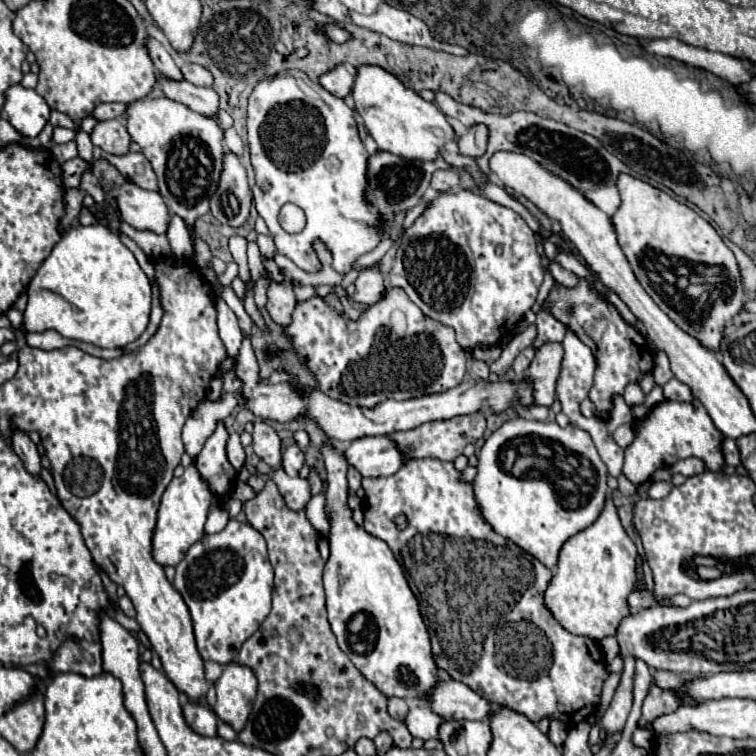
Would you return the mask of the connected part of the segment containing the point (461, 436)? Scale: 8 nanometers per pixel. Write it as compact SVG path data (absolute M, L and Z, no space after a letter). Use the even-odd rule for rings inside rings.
M477 411L477 413L469 413L469 415L459 415L459 417L451 417L451 419L443 419L443 421L427 421L423 425L417 425L409 431L397 431L393 433L393 441L397 441L399 449L403 453L407 453L411 459L417 457L435 457L435 459L443 459L443 461L455 461L467 443L475 443L483 431L485 431L485 413Z

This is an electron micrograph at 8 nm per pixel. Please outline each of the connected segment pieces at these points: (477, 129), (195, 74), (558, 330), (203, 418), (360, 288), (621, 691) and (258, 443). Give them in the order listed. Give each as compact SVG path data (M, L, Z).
M475 125L473 129L469 129L467 135L459 137L457 147L459 147L461 155L473 157L473 159L483 157L485 151L487 151L487 133L485 133L485 127L483 125Z
M185 63L183 65L183 75L189 83L197 85L197 87L213 87L213 75L209 69L205 69L203 65L197 63Z
M545 307L537 313L537 337L533 341L533 349L539 349L545 343L561 343L565 337L565 325L561 325L557 319L553 319L549 313L545 313Z
M225 393L221 395L219 401L205 399L191 411L189 419L183 425L183 443L185 443L185 451L191 457L199 455L199 451L203 449L203 443L215 431L217 423L223 421L227 415L231 415L235 405L237 405L237 399L233 397L233 393Z
M379 265L365 269L363 273L359 273L359 277L355 279L355 293L353 293L353 301L357 303L377 303L383 297L383 275L379 273Z
M625 655L625 667L623 667L623 677L621 683L615 691L615 697L611 701L611 705L607 707L605 715L603 715L603 729L607 731L607 737L613 733L619 733L627 721L631 703L633 703L633 673L635 673L635 659L631 655Z
M255 421L253 449L267 465L271 465L271 469L279 467L279 461L281 461L279 445L281 445L281 439L279 439L277 431L265 421Z

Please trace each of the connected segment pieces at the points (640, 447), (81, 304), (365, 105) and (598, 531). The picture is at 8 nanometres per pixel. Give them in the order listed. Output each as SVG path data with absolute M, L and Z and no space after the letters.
M693 399L689 403L679 401L663 401L659 403L645 421L641 421L635 429L635 441L625 449L625 467L623 473L633 485L645 483L653 471L659 467L671 467L673 463L697 457L703 461L707 471L723 471L725 457L723 457L723 435L713 425L711 417L705 413L701 401Z
M99 223L89 227L73 225L41 263L27 287L27 295L29 301L23 313L27 333L53 329L67 339L113 349L133 343L149 325L149 279L121 239Z
M363 65L357 69L351 95L355 99L357 113L381 151L409 161L435 161L445 145L457 141L451 123L433 103L423 101L415 91L405 89L397 77L381 67Z
M609 493L599 519L561 547L553 581L545 591L545 605L567 631L603 641L615 635L619 623L631 615L627 597L635 591L635 569L637 547L627 537L617 507L613 505L613 495Z

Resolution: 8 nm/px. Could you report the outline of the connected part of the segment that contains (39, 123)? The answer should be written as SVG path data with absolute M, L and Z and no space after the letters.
M13 85L5 93L3 113L23 137L37 137L49 121L45 99L35 89L25 89L23 85Z

